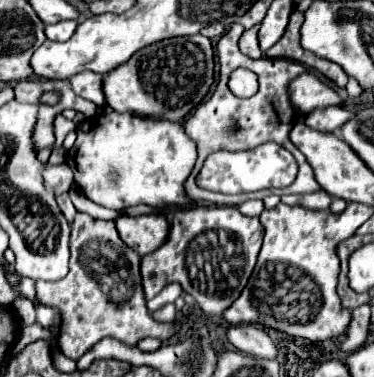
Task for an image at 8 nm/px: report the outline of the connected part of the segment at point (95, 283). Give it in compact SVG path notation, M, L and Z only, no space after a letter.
M78 212L70 236L70 272L57 282L36 280L36 294L42 302L60 310L64 324L58 348L72 360L78 360L106 336L136 344L146 336L168 340L178 330L176 322L158 322L148 314L140 284L140 256L122 242L114 220L96 220Z

